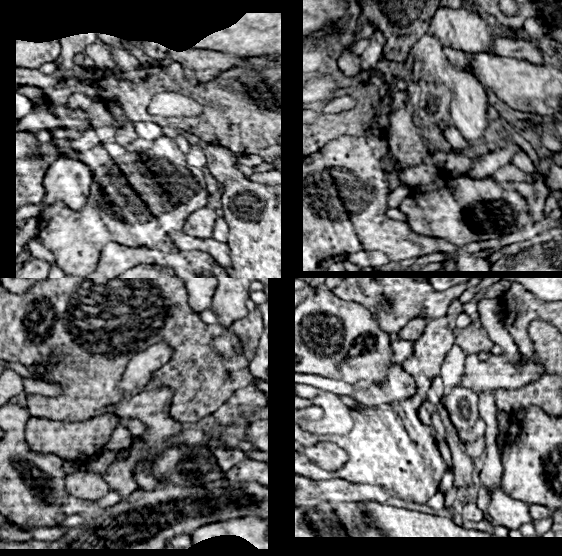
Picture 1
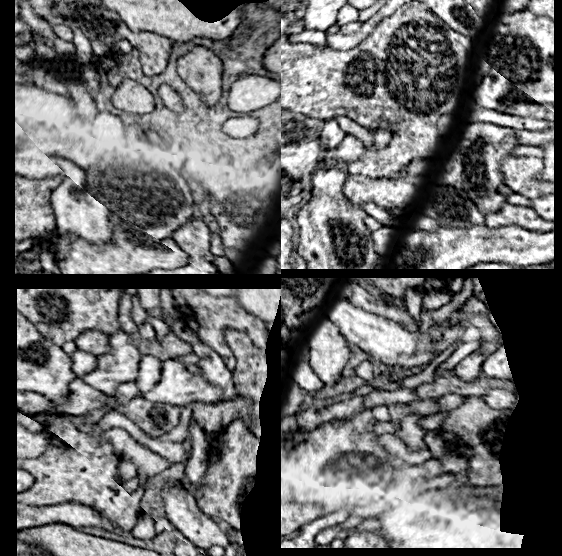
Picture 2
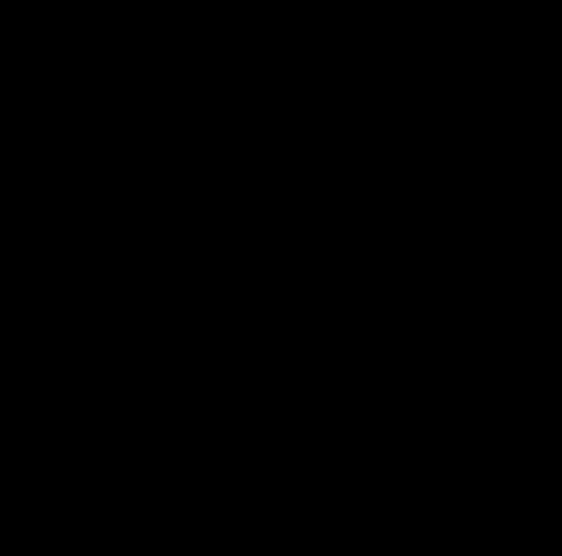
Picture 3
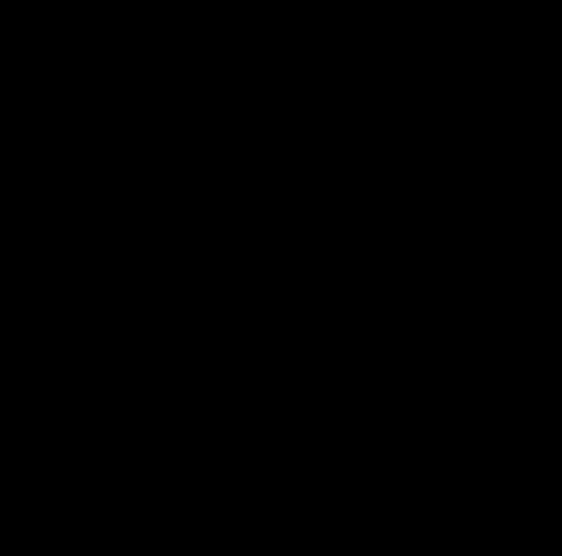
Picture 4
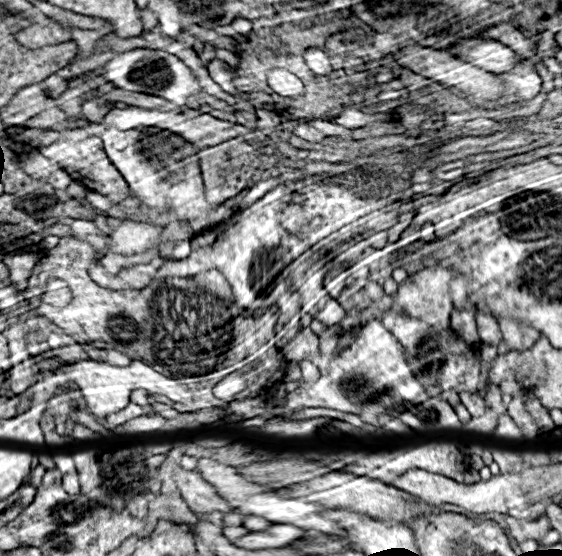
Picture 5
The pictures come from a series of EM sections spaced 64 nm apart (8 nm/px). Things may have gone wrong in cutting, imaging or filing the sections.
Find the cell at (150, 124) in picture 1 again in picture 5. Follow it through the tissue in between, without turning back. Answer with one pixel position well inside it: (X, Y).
(144, 70)

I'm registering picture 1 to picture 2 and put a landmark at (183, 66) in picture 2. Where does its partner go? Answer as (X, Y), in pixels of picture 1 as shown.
(240, 74)

